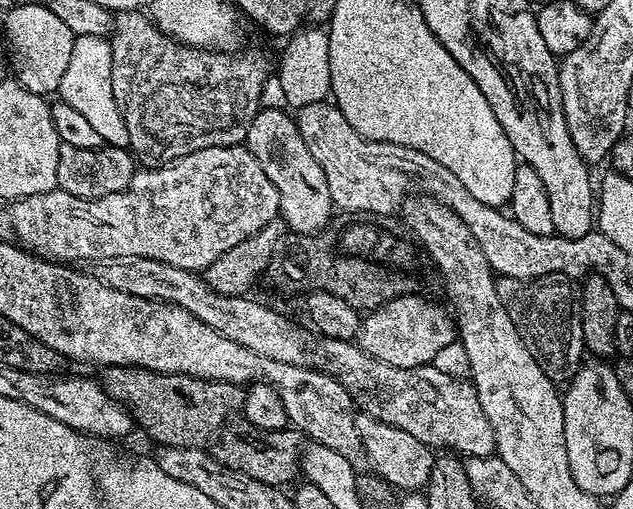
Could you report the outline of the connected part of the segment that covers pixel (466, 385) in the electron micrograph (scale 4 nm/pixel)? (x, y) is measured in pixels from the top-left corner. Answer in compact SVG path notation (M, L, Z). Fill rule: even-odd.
M115 257L97 264L94 276L106 283L106 287L114 287L114 291L122 291L131 297L164 301L167 305L182 307L190 311L194 319L206 323L206 327L214 327L214 331L226 335L226 339L254 351L260 357L291 365L313 365L325 373L331 373L372 416L402 431L410 431L414 439L426 443L433 450L455 451L465 458L491 457L495 454L495 431L479 403L471 380L443 374L433 364L409 369L390 367L390 363L382 363L366 355L359 344L351 341L325 337L317 340L315 345L307 341L286 318L279 317L270 306L251 301L248 295L218 295L218 291L214 291L214 287L210 287L199 272L170 267L170 263L162 263L158 259Z

